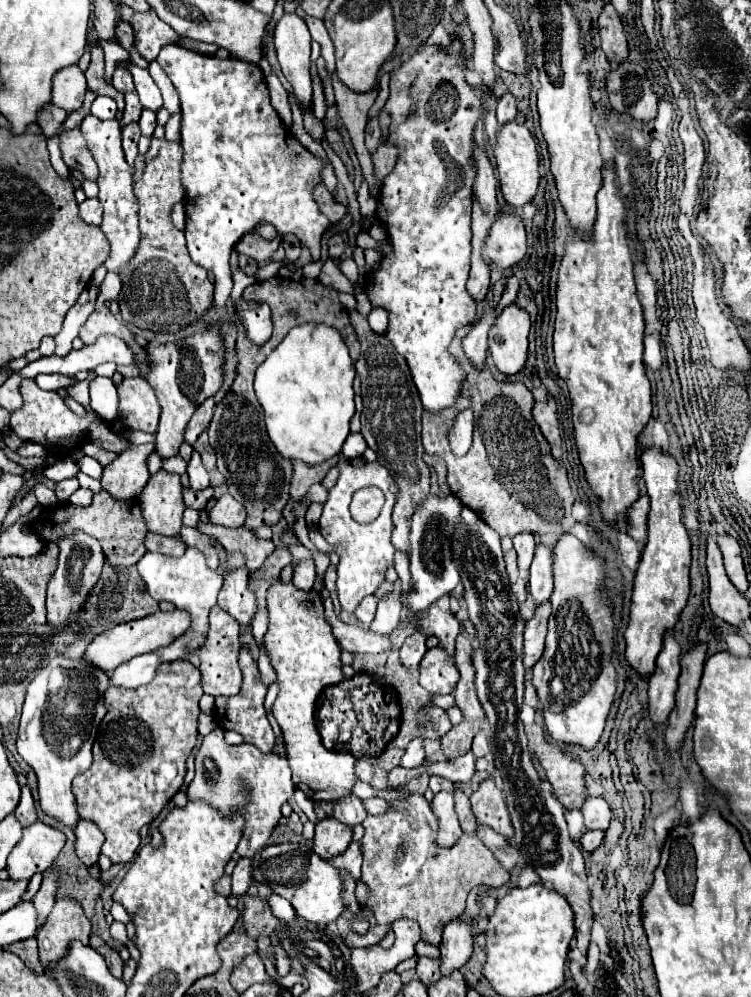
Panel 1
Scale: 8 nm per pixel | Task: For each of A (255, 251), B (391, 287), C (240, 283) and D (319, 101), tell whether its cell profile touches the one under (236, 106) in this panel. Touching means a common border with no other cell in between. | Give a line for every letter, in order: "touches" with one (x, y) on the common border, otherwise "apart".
A: touches (242, 237)
B: apart
C: touches (230, 272)
D: apart

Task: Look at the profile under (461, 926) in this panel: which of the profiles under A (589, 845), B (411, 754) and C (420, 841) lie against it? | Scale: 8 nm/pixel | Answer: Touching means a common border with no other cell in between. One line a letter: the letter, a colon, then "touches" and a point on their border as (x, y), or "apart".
A: apart
B: apart
C: touches (445, 926)

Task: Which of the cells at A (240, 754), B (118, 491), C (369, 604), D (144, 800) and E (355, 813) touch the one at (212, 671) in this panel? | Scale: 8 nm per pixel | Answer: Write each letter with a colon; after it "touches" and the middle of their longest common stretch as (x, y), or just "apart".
A: apart
B: apart
C: apart
D: touches (201, 680)
E: apart

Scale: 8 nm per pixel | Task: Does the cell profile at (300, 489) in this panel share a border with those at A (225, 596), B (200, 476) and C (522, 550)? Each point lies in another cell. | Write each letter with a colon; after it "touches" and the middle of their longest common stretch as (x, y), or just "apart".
A: apart
B: apart
C: apart

